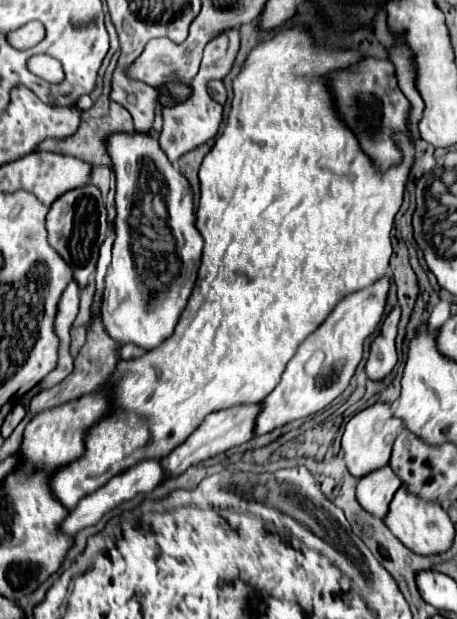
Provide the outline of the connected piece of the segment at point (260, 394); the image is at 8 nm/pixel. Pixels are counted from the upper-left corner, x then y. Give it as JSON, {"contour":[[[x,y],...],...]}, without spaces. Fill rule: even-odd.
{"contour":[[[301,26],[283,28],[271,40],[261,42],[259,46],[255,46],[251,50],[251,54],[249,54],[241,74],[233,80],[233,100],[231,100],[231,112],[229,112],[229,118],[227,118],[227,126],[225,126],[223,134],[217,138],[215,146],[205,156],[205,160],[201,164],[201,170],[199,170],[201,198],[199,198],[195,226],[197,226],[199,234],[205,240],[205,248],[203,248],[201,268],[199,268],[197,280],[195,280],[193,294],[191,294],[191,298],[189,298],[189,302],[187,302],[187,306],[185,306],[185,310],[183,310],[183,314],[181,314],[181,318],[179,318],[179,322],[175,326],[175,332],[171,334],[171,338],[167,338],[161,346],[145,352],[139,358],[117,362],[115,370],[97,388],[97,390],[105,388],[109,392],[109,404],[111,404],[109,414],[105,418],[99,418],[97,422],[93,422],[87,428],[87,434],[83,434],[83,446],[85,446],[83,456],[79,456],[77,460],[57,468],[51,474],[51,482],[49,482],[51,494],[69,510],[67,518],[59,526],[61,534],[73,536],[81,528],[97,524],[103,518],[105,512],[113,510],[115,506],[119,506],[125,500],[131,500],[135,494],[139,494],[139,492],[149,494],[165,476],[165,470],[163,470],[163,464],[161,464],[159,458],[165,458],[189,434],[193,434],[199,428],[199,424],[205,420],[207,414],[217,412],[217,410],[227,410],[227,408],[233,408],[233,406],[255,404],[255,402],[261,400],[259,402],[261,408],[259,408],[259,414],[255,418],[255,428],[253,428],[253,434],[261,436],[261,434],[267,434],[267,432],[271,432],[271,430],[275,430],[275,428],[279,428],[279,426],[283,426],[283,424],[287,424],[291,420],[305,418],[305,416],[309,416],[313,412],[319,412],[321,408],[325,408],[329,402],[333,402],[349,386],[349,382],[351,382],[351,378],[355,374],[355,368],[357,368],[357,364],[363,358],[363,342],[365,342],[367,336],[371,336],[375,332],[375,328],[377,328],[377,324],[381,322],[381,316],[383,316],[385,298],[387,298],[387,290],[389,290],[389,278],[385,276],[385,268],[387,268],[391,252],[393,252],[391,250],[389,232],[391,232],[391,226],[393,226],[393,218],[395,218],[397,210],[401,208],[403,190],[405,190],[405,184],[407,184],[407,178],[409,178],[409,170],[411,170],[411,164],[413,164],[413,146],[411,146],[411,142],[407,142],[407,138],[397,138],[399,146],[403,148],[403,154],[405,154],[403,162],[393,166],[385,174],[377,172],[373,162],[359,150],[359,144],[355,142],[355,136],[351,134],[351,130],[347,130],[347,126],[343,126],[343,122],[339,122],[339,116],[335,114],[335,108],[331,106],[331,92],[327,90],[327,82],[325,82],[325,78],[321,78],[321,74],[329,74],[331,70],[339,70],[339,68],[348,68],[363,59],[364,57],[357,50],[326,50],[317,46],[314,42],[311,42],[311,36]],[[321,98],[327,100],[323,104],[325,108],[321,108]],[[317,352],[321,354],[321,362],[319,362],[319,368],[311,370],[309,362],[311,362],[313,356],[317,356]]]}

